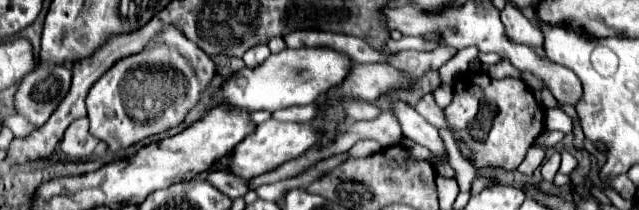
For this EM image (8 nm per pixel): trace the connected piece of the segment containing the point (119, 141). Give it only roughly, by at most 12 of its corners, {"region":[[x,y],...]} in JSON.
{"region":[[175,24],[87,92],[111,152],[185,120],[217,74]]}

